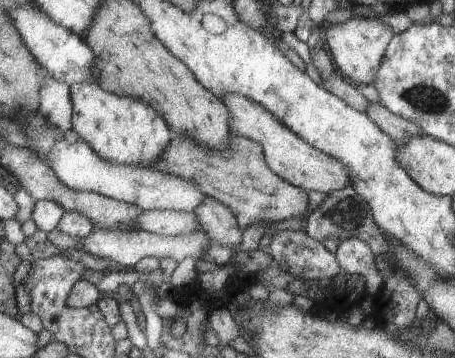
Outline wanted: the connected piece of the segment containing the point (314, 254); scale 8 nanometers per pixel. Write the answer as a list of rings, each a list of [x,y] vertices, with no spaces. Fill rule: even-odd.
[[[280,231],[272,238],[268,248],[271,256],[279,268],[285,269],[296,277],[304,280],[330,279],[339,276],[344,270],[339,266],[337,257],[324,248],[324,244],[313,240],[307,233],[302,231]]]

